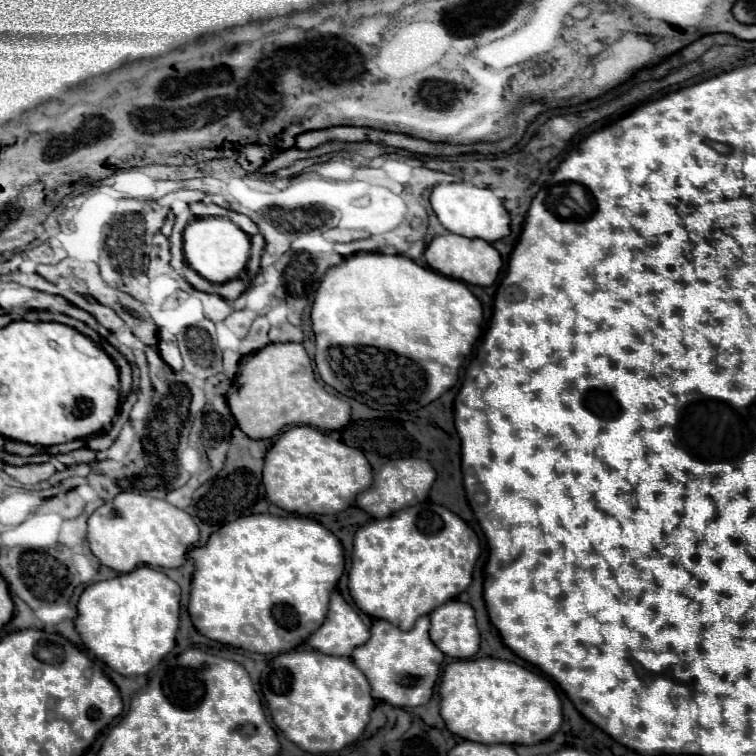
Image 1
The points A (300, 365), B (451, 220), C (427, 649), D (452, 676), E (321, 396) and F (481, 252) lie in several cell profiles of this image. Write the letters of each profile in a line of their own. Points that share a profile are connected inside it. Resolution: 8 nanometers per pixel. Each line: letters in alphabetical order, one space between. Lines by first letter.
A E
B
C
D
F

